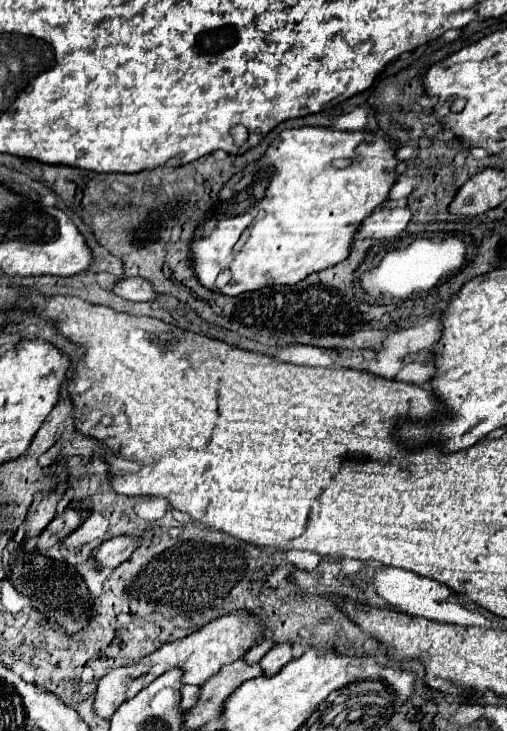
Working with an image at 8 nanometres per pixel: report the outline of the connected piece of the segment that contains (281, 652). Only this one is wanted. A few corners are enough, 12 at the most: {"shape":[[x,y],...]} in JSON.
{"shape":[[278,645],[260,659],[262,675],[276,675],[290,659],[290,645]]}

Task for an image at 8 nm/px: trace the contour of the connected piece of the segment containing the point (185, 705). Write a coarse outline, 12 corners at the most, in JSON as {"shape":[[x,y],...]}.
{"shape":[[184,685],[181,708],[191,709],[198,701],[200,687]]}

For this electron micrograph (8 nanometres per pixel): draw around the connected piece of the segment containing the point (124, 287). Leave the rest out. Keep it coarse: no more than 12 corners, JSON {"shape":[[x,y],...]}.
{"shape":[[142,277],[118,279],[112,293],[130,301],[150,301],[154,289]]}

